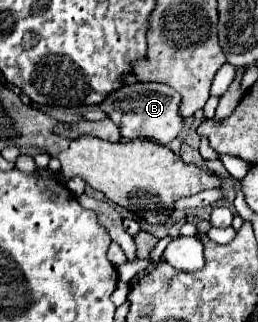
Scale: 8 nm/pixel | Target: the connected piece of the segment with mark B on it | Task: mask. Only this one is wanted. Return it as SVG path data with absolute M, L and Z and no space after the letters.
M139 82L115 90L111 96L107 96L107 100L99 108L107 112L109 118L119 126L123 138L135 140L143 136L143 138L155 138L161 144L169 144L185 128L185 118L181 118L179 114L179 104L181 96L177 96L173 88L157 82L143 82L143 84Z

